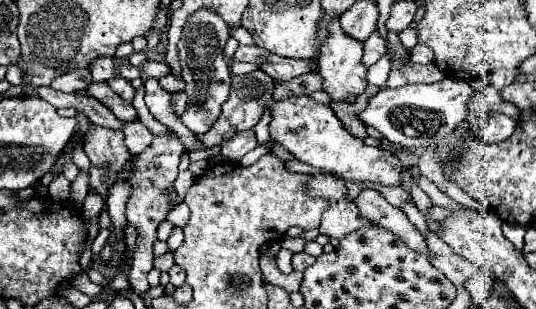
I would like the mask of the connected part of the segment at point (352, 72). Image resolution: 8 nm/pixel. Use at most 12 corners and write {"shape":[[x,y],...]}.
{"shape":[[339,18],[317,56],[331,100],[365,90],[363,42],[347,38]]}

